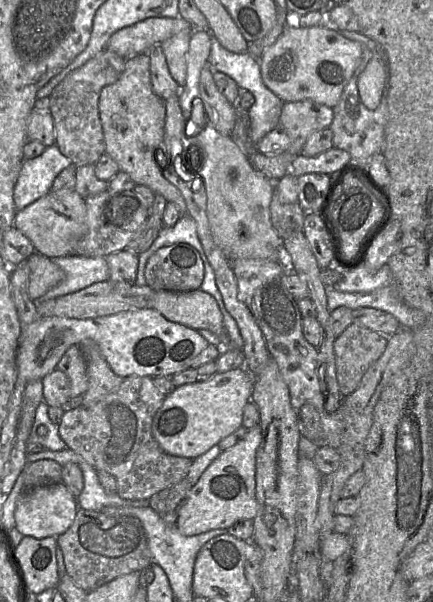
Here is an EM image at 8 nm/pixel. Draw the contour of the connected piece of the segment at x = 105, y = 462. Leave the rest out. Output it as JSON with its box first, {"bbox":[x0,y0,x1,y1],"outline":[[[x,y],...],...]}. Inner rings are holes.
{"bbox":[59,376,194,499],"outline":[[[130,376],[115,392],[94,406],[66,411],[59,423],[59,435],[68,449],[80,455],[96,471],[105,471],[115,477],[119,497],[150,499],[184,479],[194,460],[164,452],[152,434],[153,418],[165,398],[151,377]]]}

